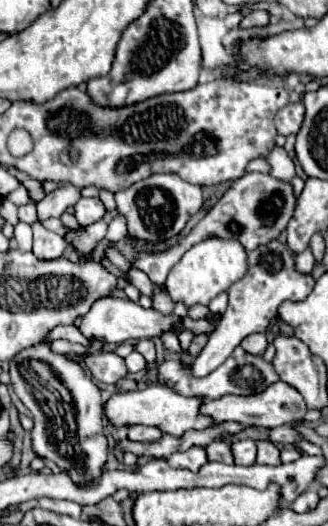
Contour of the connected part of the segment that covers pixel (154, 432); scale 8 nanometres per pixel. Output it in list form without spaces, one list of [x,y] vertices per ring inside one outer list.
[[[143,424],[129,426],[129,440],[153,442],[153,440],[159,440],[161,436],[163,436],[163,432],[159,432],[159,428],[151,428],[151,426],[143,426]]]

